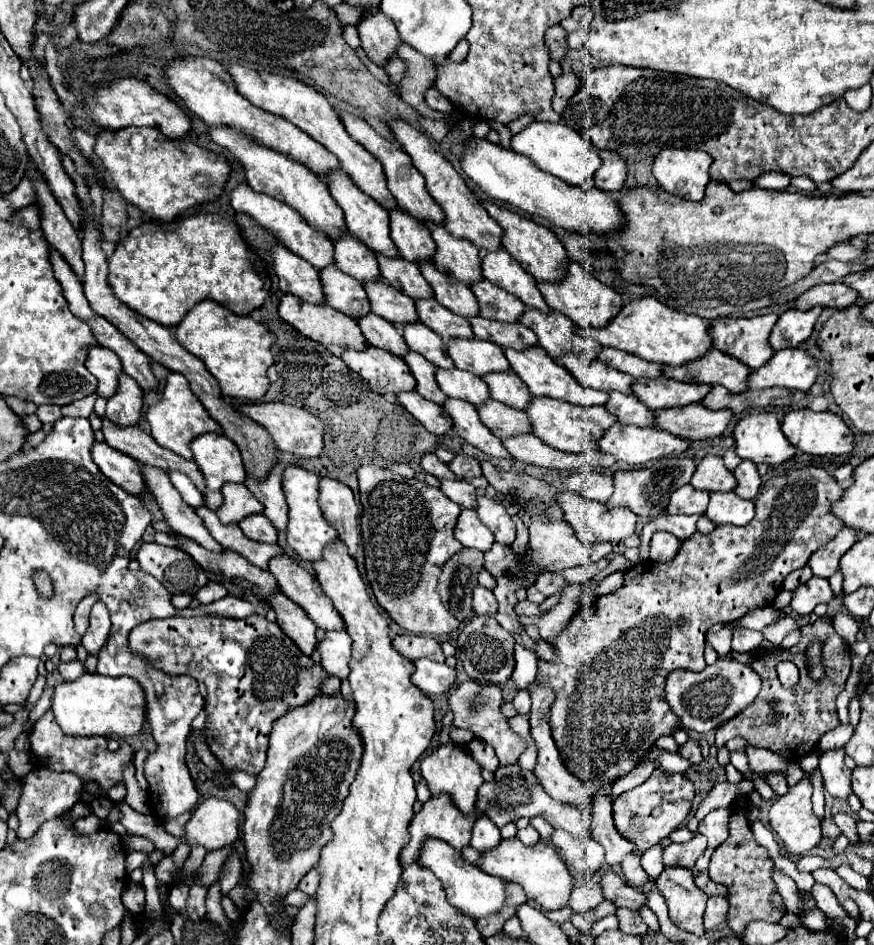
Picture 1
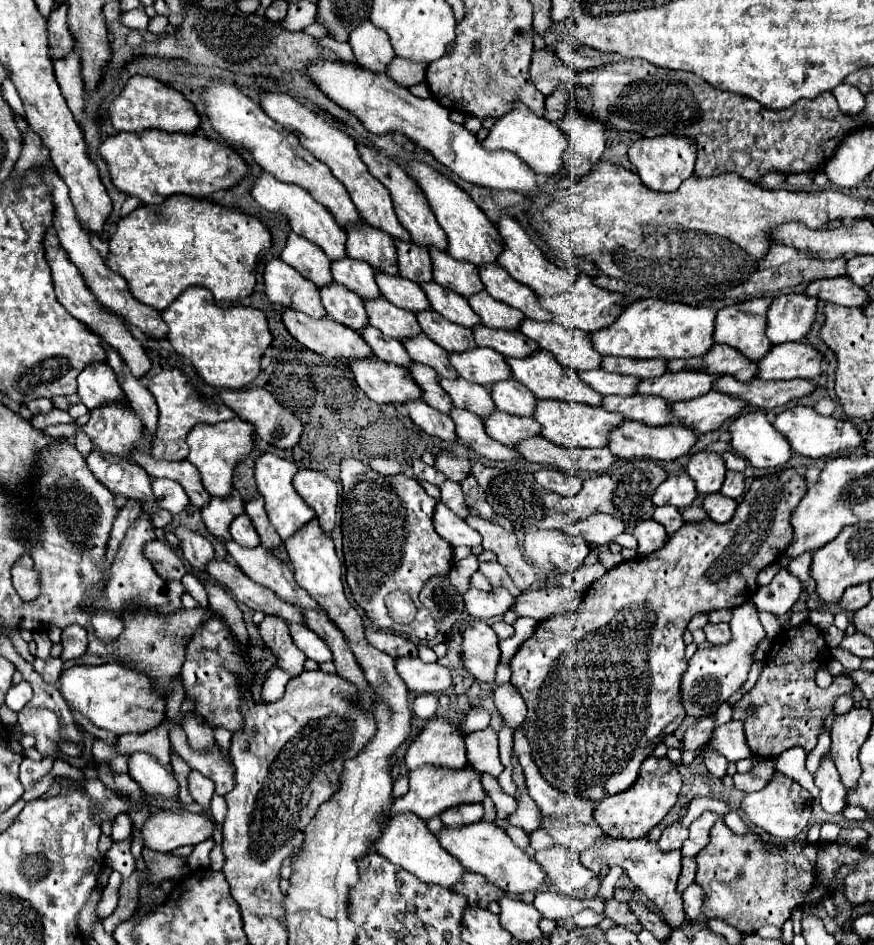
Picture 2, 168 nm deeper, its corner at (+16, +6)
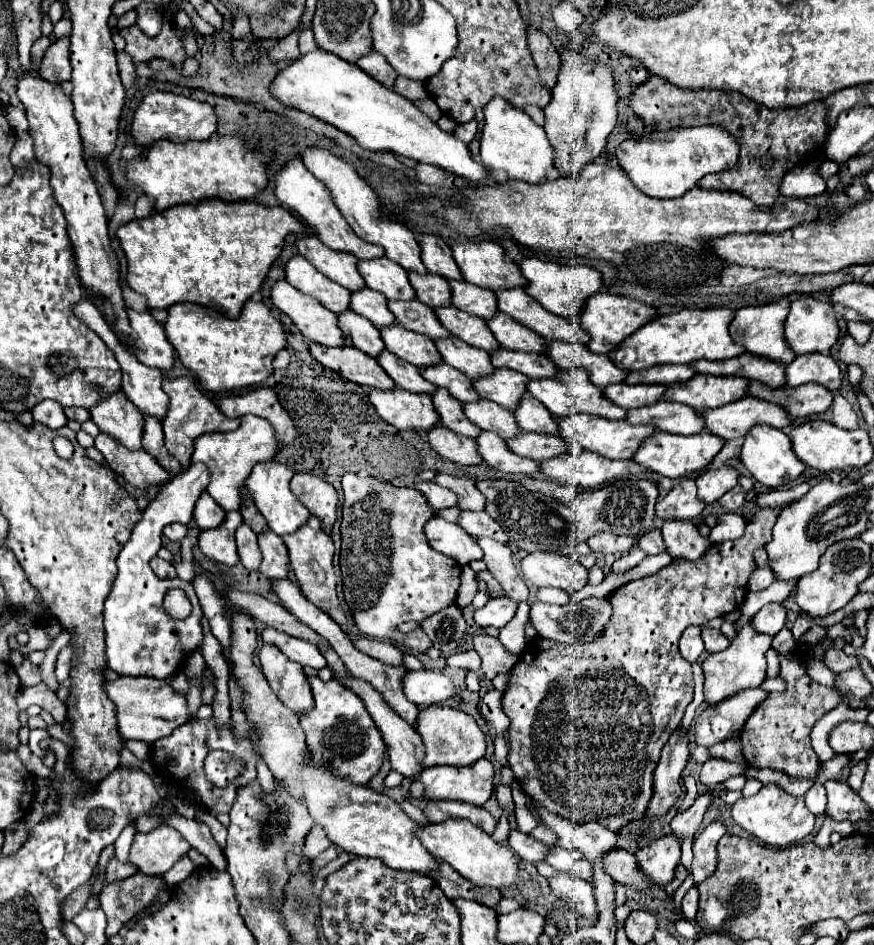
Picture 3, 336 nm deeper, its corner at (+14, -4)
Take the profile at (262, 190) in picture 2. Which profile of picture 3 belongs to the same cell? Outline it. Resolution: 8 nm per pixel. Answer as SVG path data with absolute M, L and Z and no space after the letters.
M312 235L300 237L296 241L296 247L298 247L300 255L304 255L322 275L326 275L334 283L338 283L350 291L358 291L358 289L366 287L362 275L356 269L358 259L354 255L326 249L326 245L320 243L320 239L312 237Z

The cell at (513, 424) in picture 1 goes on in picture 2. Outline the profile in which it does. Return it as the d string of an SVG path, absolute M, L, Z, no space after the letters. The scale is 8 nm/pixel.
M494 409L486 419L484 419L486 433L496 439L502 445L516 445L520 439L534 437L540 433L540 425L536 425L534 417L520 417L520 415L510 415L500 409Z

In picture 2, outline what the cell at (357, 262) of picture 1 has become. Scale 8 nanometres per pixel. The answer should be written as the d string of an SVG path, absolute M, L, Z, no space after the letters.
M352 257L336 259L332 261L332 277L334 281L358 293L362 299L380 295L380 289L374 281L374 269L364 261L354 261Z

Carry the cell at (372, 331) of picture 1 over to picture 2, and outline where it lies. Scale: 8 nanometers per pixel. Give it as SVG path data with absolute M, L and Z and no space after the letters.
M364 325L364 329L360 331L360 335L364 337L364 341L370 345L370 349L374 351L374 355L382 361L388 361L388 363L396 363L396 365L402 365L406 367L412 359L408 357L404 345L400 345L398 339L392 339L392 337L386 337L384 333L380 333L376 327L372 325Z

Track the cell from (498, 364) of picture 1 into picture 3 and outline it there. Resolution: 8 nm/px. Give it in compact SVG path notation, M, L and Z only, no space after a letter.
M496 369L494 375L474 381L474 389L478 391L478 395L482 399L494 401L500 407L514 411L522 399L522 395L526 393L526 385L528 385L528 377L518 373L518 371L510 371L510 369Z

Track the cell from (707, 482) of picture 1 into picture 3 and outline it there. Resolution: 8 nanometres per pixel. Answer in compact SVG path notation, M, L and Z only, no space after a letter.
M720 467L720 469L710 469L698 475L696 485L698 485L698 497L704 503L714 503L718 501L724 493L728 493L734 485L738 485L740 473L734 467Z

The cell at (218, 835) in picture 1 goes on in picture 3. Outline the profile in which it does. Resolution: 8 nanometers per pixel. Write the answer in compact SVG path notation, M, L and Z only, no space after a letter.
M160 825L150 833L138 833L130 847L128 861L144 875L164 875L182 855L190 851L190 843L168 825Z

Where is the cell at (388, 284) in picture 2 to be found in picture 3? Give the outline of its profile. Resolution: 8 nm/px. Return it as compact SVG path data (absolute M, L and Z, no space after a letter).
M414 299L414 301L388 301L388 309L396 315L396 321L410 331L422 333L434 341L450 335L450 331L446 331L442 327L442 323L438 321L434 309L426 307L418 299Z

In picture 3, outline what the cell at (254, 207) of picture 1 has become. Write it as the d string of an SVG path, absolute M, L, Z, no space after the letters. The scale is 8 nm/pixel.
M296 255L286 265L286 281L294 285L298 291L312 295L318 299L326 309L334 313L344 313L350 309L350 291L342 289L338 283L324 277L316 271L302 255Z

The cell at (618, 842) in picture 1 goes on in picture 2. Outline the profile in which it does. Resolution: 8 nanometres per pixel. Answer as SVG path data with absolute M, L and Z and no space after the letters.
M606 836L601 837L597 845L593 849L588 849L582 853L582 863L594 871L596 875L600 873L600 869L604 865L609 867L620 866L624 867L624 871L628 873L630 881L640 889L644 891L644 895L650 899L650 903L662 913L664 921L676 929L684 923L684 901L682 901L682 895L676 891L676 883L678 883L678 877L680 877L680 851L660 851L656 843L650 843L646 839L636 839L636 841L624 841L624 839L614 839L614 837Z

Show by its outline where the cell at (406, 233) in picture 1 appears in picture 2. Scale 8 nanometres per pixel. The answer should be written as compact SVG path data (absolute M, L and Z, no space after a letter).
M394 239L394 245L398 251L398 267L402 277L412 279L414 283L432 281L432 261L426 247L402 239Z

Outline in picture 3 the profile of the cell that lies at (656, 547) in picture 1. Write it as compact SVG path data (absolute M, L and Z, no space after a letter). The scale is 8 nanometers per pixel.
M652 529L646 535L642 535L642 539L640 539L638 545L640 545L640 549L646 555L658 555L658 553L664 553L666 551L666 545L664 545L662 531L660 529Z

